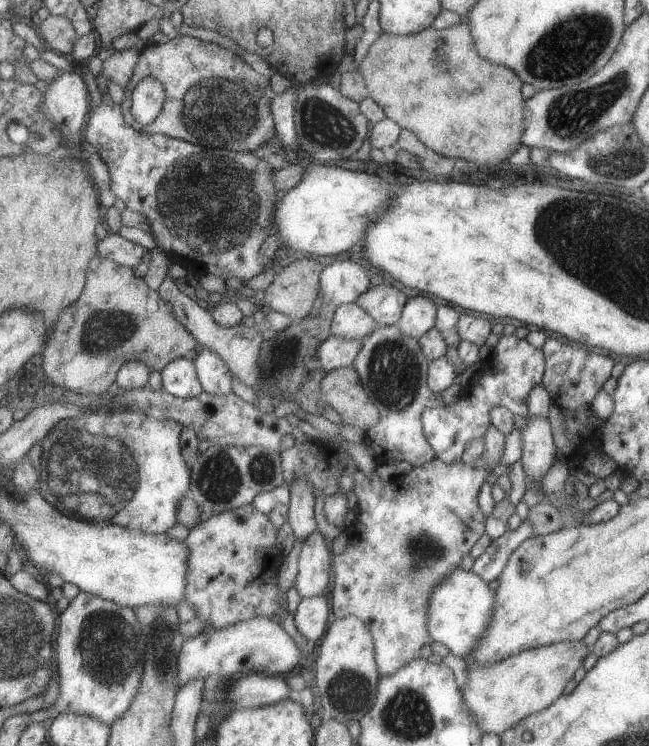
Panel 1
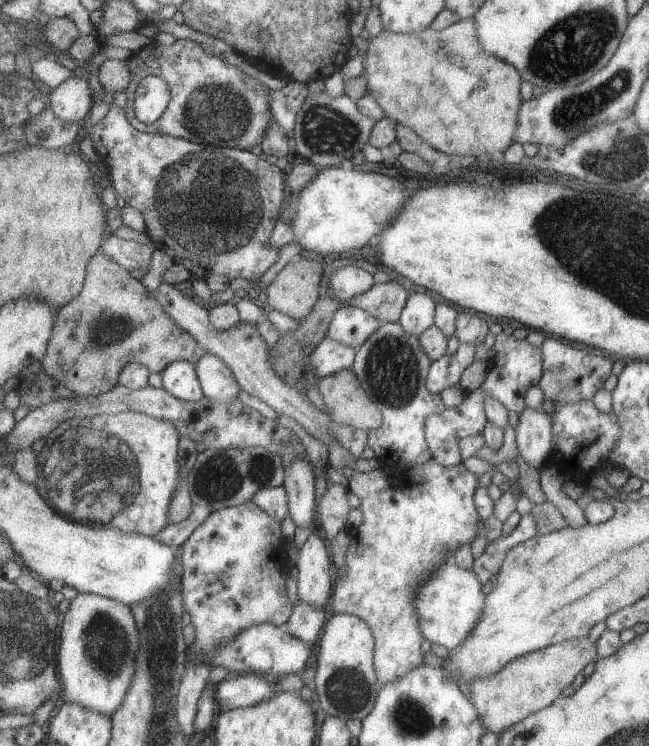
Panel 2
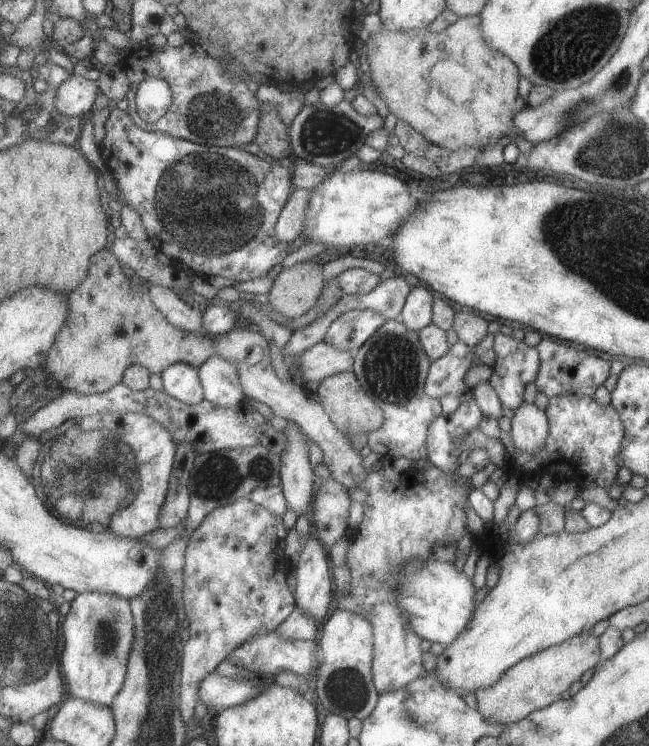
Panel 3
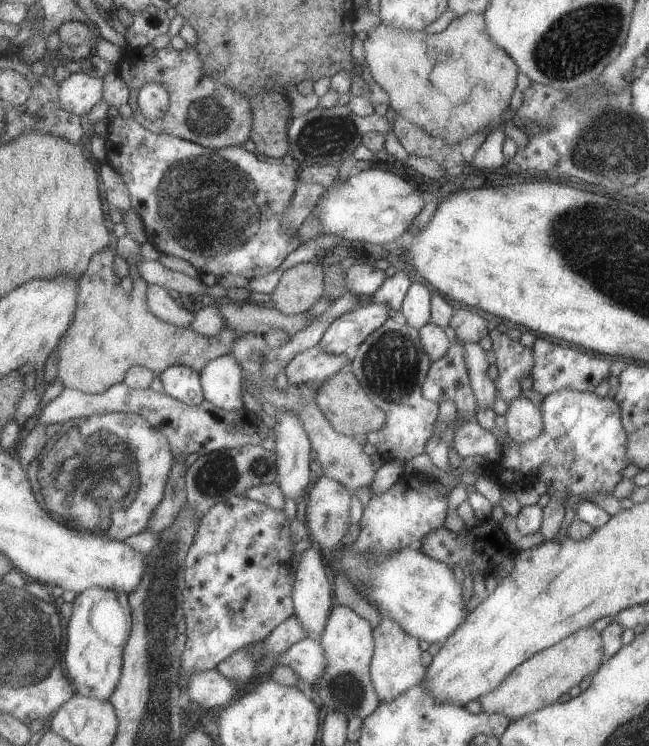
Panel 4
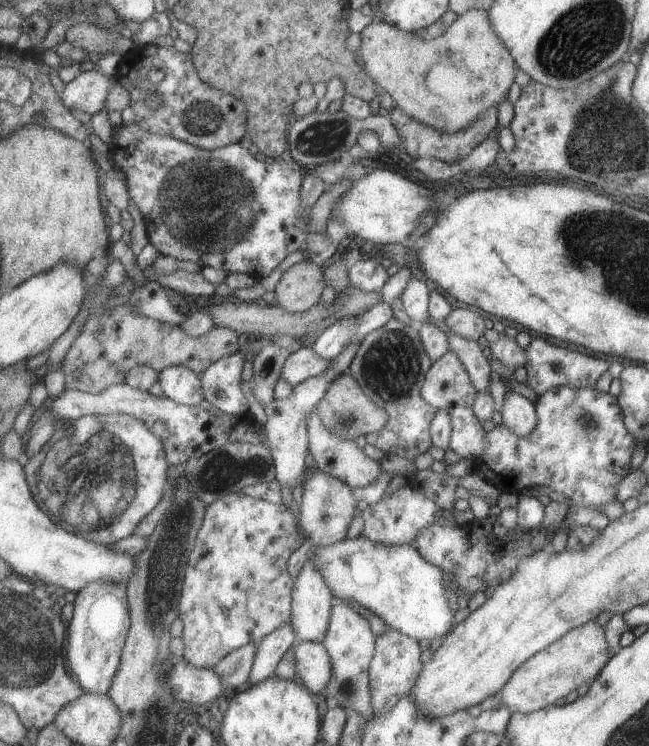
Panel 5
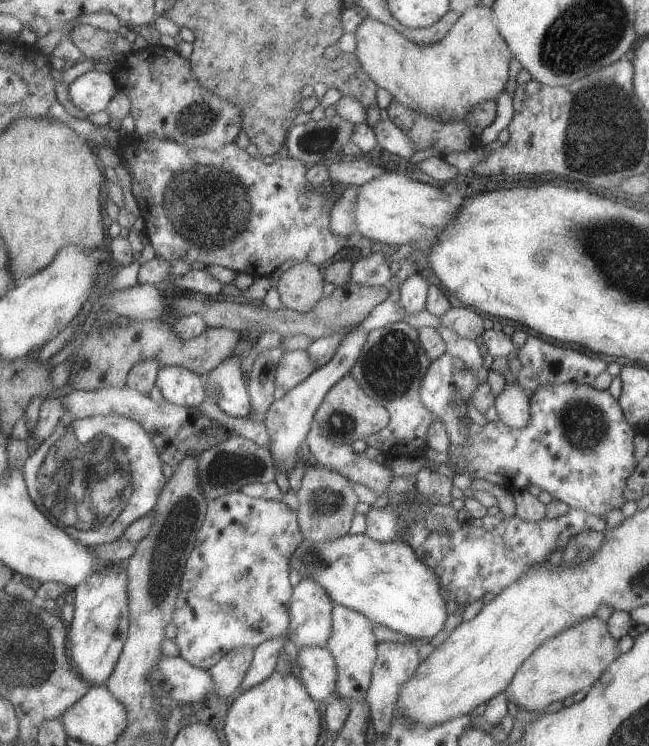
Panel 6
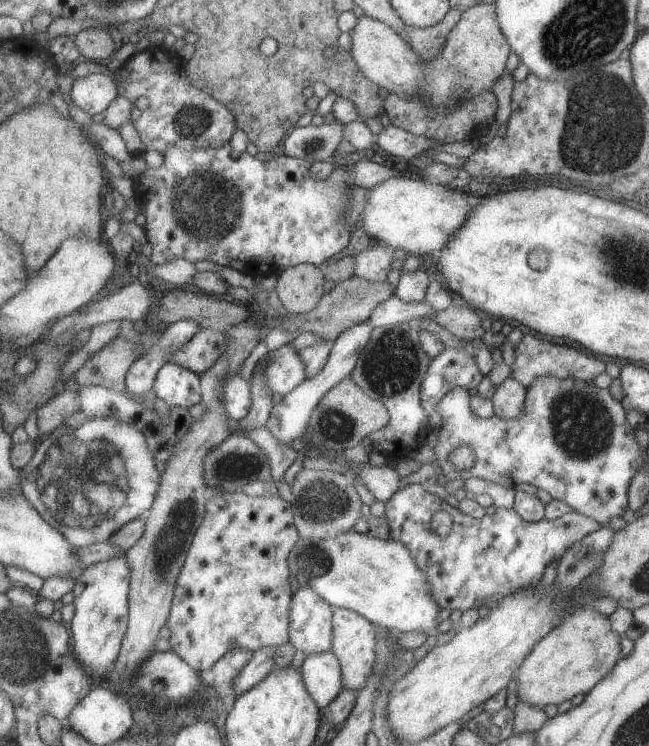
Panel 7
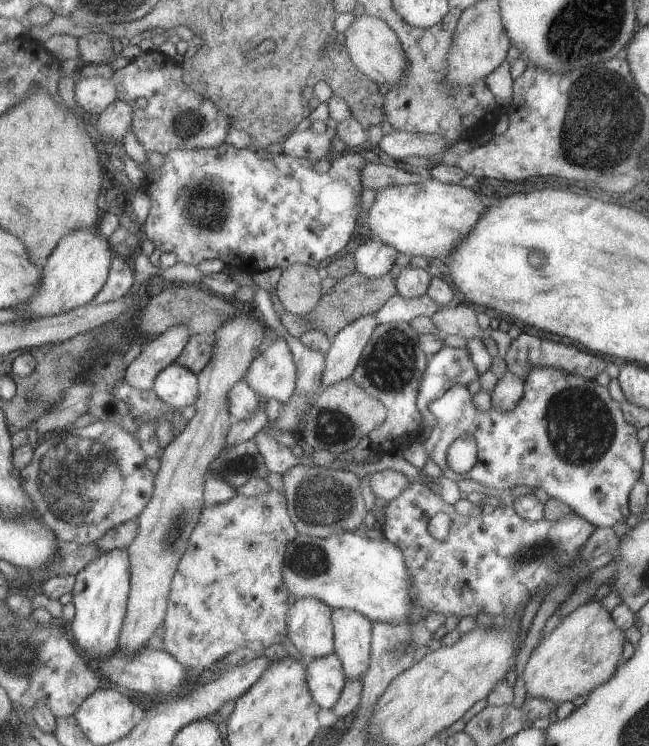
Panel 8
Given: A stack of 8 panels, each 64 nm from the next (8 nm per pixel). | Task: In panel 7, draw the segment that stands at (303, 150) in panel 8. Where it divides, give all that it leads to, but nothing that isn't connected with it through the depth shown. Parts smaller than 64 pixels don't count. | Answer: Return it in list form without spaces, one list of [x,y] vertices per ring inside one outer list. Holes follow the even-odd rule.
[[[335,118],[331,124],[292,129],[292,133],[284,140],[284,154],[302,158],[312,164],[332,161],[335,150],[345,140],[343,124]]]

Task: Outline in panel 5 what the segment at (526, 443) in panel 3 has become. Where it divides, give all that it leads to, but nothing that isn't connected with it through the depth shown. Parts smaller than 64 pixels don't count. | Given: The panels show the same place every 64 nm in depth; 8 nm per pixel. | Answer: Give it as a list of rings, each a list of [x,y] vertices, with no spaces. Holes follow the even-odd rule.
[[[506,392],[499,410],[503,426],[521,438],[533,432],[537,416],[533,403],[516,392]]]

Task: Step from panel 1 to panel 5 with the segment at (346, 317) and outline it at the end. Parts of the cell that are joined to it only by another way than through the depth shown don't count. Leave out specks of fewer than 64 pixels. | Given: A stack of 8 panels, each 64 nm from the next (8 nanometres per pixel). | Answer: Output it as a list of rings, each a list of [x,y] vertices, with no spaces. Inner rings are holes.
[[[390,303],[376,304],[359,316],[343,318],[337,324],[327,328],[315,342],[308,345],[325,360],[335,360],[351,344],[357,340],[364,340],[368,334],[389,324],[394,318]]]

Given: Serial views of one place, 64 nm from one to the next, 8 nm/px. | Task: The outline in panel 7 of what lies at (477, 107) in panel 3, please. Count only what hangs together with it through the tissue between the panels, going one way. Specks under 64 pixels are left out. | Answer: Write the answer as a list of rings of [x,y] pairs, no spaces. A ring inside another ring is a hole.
[[[494,2],[471,5],[460,13],[437,58],[425,62],[417,56],[409,43],[389,26],[389,23],[369,15],[360,18],[359,24],[349,33],[353,58],[357,66],[380,87],[395,92],[401,98],[425,98],[437,108],[453,106],[455,102],[469,100],[479,92],[491,91],[495,80],[503,74],[510,46],[498,26]]]

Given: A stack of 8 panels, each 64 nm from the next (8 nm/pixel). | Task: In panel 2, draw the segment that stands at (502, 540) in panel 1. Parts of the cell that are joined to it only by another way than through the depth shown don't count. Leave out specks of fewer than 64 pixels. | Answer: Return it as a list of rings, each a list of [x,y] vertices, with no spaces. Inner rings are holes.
[[[527,512],[521,516],[511,534],[488,541],[481,555],[472,561],[472,571],[475,578],[478,578],[482,585],[485,584],[495,572],[498,572],[499,566],[503,562],[503,556],[511,546],[525,542],[535,535],[537,535],[535,518],[531,512]]]

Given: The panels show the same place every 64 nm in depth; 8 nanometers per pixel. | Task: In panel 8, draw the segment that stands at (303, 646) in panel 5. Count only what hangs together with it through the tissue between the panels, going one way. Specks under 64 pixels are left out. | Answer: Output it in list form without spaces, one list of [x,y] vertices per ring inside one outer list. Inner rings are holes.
[[[335,652],[323,658],[308,660],[309,690],[323,708],[333,709],[344,693],[348,675],[344,662]]]

